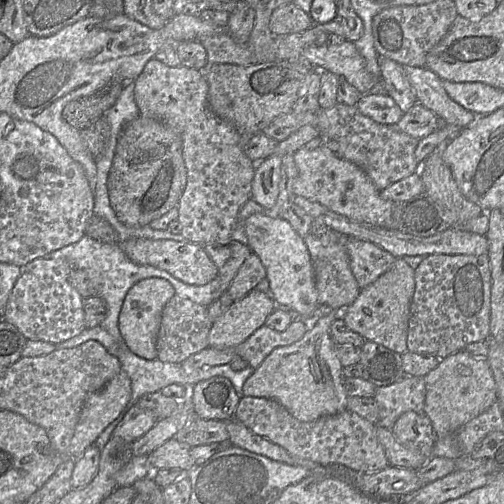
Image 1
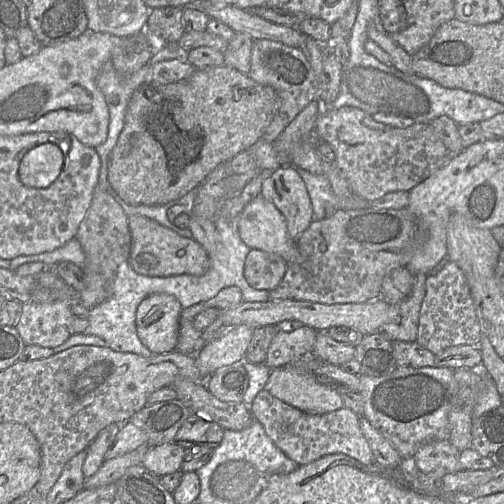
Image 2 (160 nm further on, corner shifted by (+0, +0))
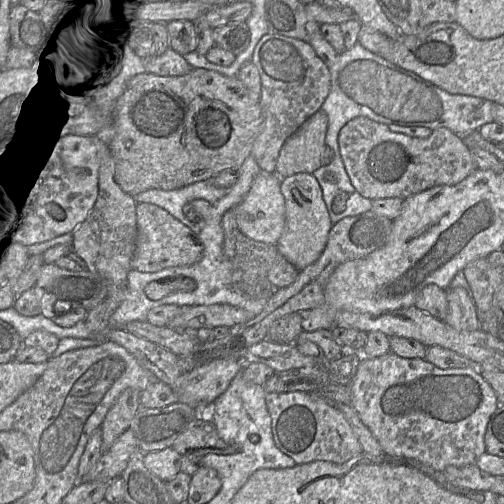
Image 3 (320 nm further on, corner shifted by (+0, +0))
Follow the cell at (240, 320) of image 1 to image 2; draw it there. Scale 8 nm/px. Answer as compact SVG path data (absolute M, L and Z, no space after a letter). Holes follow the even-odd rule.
M245 324L234 326L222 337L202 347L196 354L196 365L204 382L218 369L244 359L255 328Z

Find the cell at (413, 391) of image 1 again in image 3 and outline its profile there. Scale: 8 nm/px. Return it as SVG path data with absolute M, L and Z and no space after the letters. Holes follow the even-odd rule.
M392 351L376 358L363 358L358 366L356 375L350 384L350 388L352 393L350 405L358 413L361 421L372 432L385 454L395 458L417 460L435 470L440 471L443 471L449 465L465 466L469 464L475 464L478 457L486 452L484 436L487 424L491 415L500 404L497 395L490 384L480 375L478 370L472 366L442 369L428 362L424 358L403 358Z

